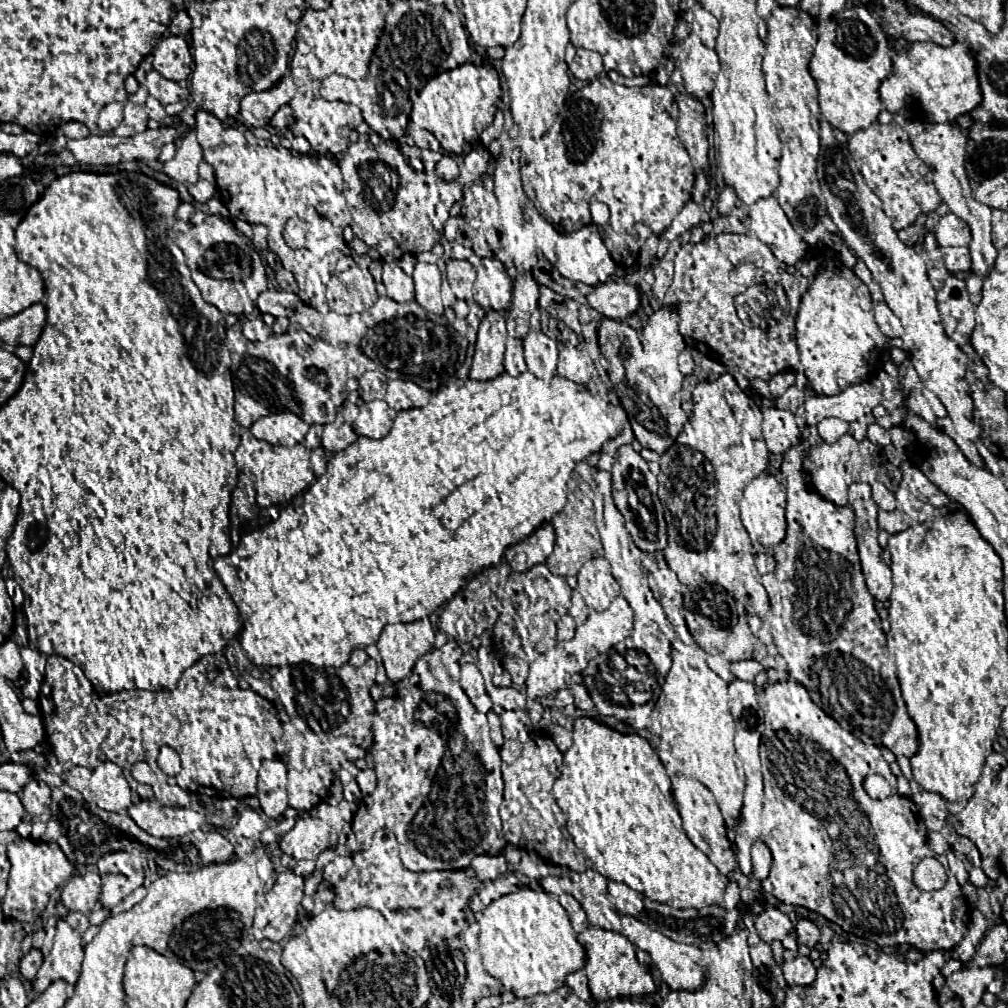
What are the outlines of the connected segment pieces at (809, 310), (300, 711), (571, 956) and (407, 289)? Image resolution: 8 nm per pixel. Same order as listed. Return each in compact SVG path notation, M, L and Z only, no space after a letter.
M824 271L816 275L816 279L810 283L808 291L802 297L802 305L796 317L796 343L800 351L800 369L808 377L810 389L818 395L838 395L842 389L846 389L852 383L860 383L868 379L866 369L866 355L874 347L884 347L888 337L880 333L876 321L874 321L874 309L872 299L868 295L866 285L850 271Z
M366 659L360 667L344 665L344 667L312 667L308 663L300 665L288 665L280 667L278 673L272 675L270 685L280 697L286 713L290 715L290 721L300 733L300 739L292 741L292 749L288 753L290 765L288 765L288 805L296 811L308 811L314 805L319 805L327 797L330 783L334 781L336 765L340 759L358 759L364 757L370 743L372 743L372 715L374 715L374 701L368 695L370 685L374 683L376 675L376 663L372 659Z
M520 889L516 893L502 895L494 899L484 911L478 915L478 955L482 959L484 971L500 981L508 993L514 993L516 997L530 997L536 993L550 993L556 987L564 985L566 975L574 969L580 969L584 963L582 947L576 943L570 921L566 917L566 911L562 905L552 899L544 891L534 889Z
M382 263L382 285L386 295L396 303L406 303L414 299L412 279L394 263Z

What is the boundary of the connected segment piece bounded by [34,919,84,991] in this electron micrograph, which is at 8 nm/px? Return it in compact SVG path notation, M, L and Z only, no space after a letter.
M60 919L56 925L54 945L50 949L50 955L44 959L44 963L38 969L34 989L44 991L56 979L64 979L70 985L74 985L80 975L82 957L84 957L84 949L82 949L80 933L74 931L64 919Z

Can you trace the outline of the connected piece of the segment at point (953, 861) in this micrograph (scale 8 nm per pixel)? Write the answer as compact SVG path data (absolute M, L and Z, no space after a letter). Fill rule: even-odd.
M948 851L946 855L944 855L946 859L948 859L948 869L950 869L950 873L960 881L960 885L964 885L966 881L968 881L968 871L966 871L966 863L962 861L962 859L958 859L952 851Z

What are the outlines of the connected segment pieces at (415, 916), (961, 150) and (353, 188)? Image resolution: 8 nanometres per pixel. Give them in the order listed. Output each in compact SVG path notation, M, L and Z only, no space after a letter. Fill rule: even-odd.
M378 829L368 849L356 853L354 865L348 875L334 887L336 909L372 907L384 915L384 919L396 929L398 939L412 951L438 945L444 939L458 937L464 927L464 911L470 897L478 889L478 881L470 869L460 871L434 871L412 873L402 867L398 849L392 847L392 831Z
M896 115L894 117L896 123L900 123L900 127L904 127L904 131L908 131L912 149L916 151L916 155L930 165L932 173L934 173L934 187L940 195L940 199L950 207L950 211L962 219L968 229L970 229L970 259L972 259L972 273L984 277L996 259L996 247L990 241L990 217L992 217L992 209L988 205L978 203L976 199L972 199L972 191L970 191L970 183L964 171L964 163L966 163L966 143L968 143L968 134L966 131L958 129L956 123L946 122L942 125L938 123L920 123L920 119L908 119L906 115Z
M368 141L352 143L340 161L340 169L344 175L344 195L352 211L354 237L362 239L368 247L374 247L382 257L390 253L394 253L394 257L402 257L404 253L418 255L422 251L430 251L430 247L442 239L442 225L450 217L448 209L456 201L454 197L462 197L464 193L464 185L458 179L444 181L434 173L416 173L404 161L402 153L386 141L380 141L376 147L372 147Z

